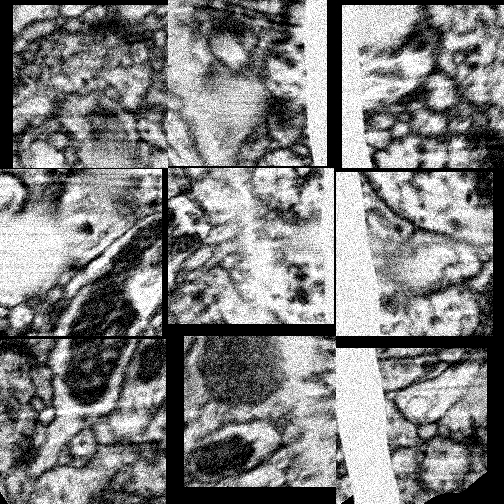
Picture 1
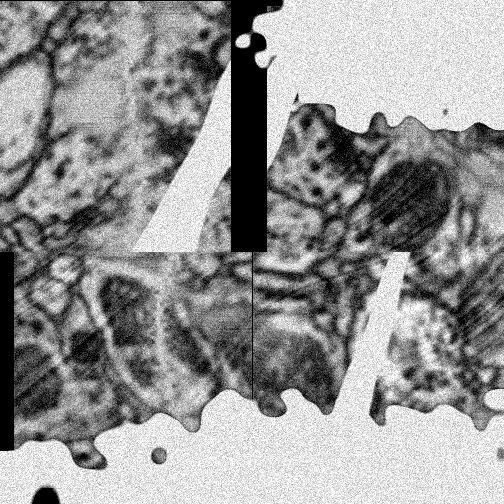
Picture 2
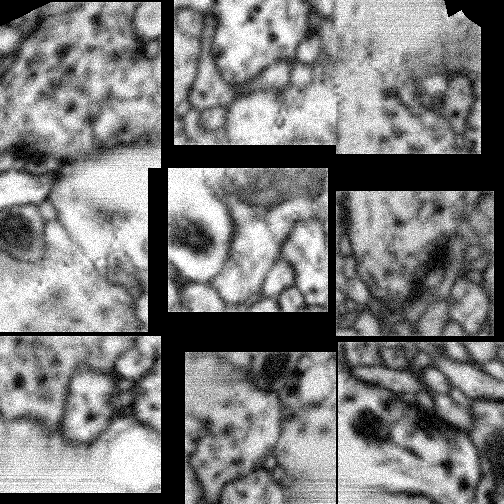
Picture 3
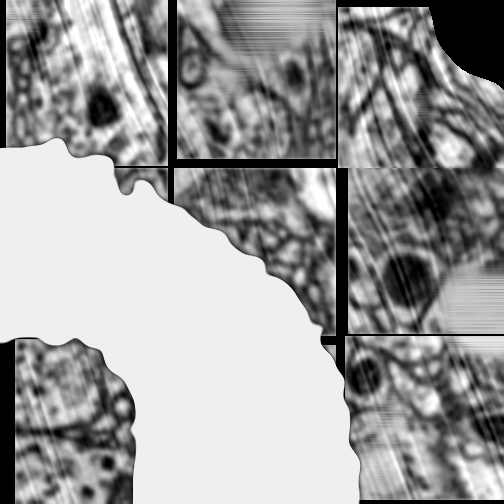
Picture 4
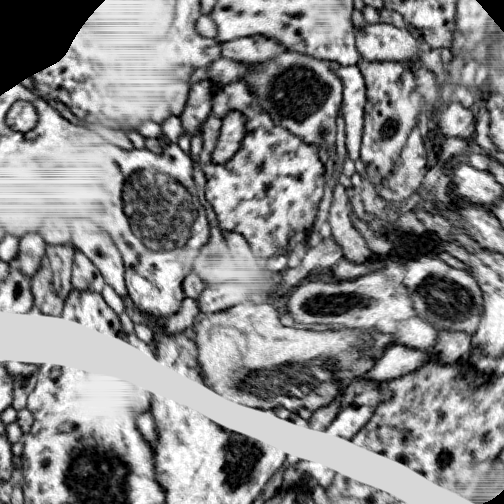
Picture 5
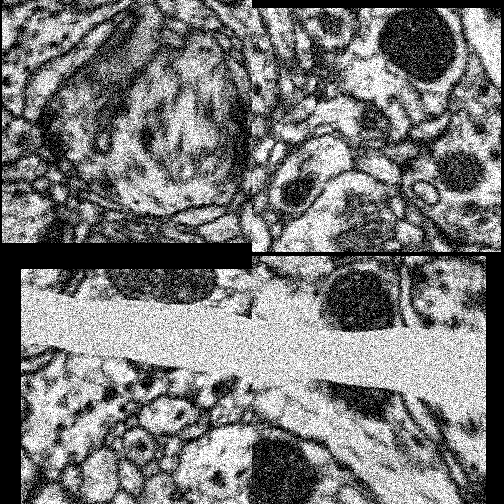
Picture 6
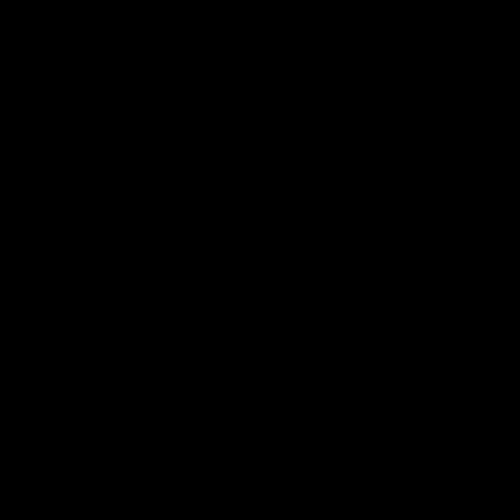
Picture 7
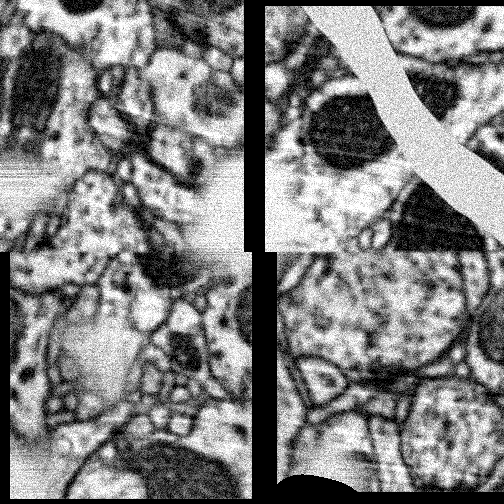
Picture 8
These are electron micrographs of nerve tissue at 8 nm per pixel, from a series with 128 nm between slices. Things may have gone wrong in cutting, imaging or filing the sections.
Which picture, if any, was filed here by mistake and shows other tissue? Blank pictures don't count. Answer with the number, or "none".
none

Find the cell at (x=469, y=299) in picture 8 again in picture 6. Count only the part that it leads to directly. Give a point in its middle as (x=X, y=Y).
(x=204, y=214)

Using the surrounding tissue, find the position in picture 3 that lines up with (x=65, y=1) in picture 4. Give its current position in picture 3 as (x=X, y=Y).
(x=397, y=289)

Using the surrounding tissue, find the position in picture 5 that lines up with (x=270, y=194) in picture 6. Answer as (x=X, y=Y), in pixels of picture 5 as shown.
(x=298, y=285)

